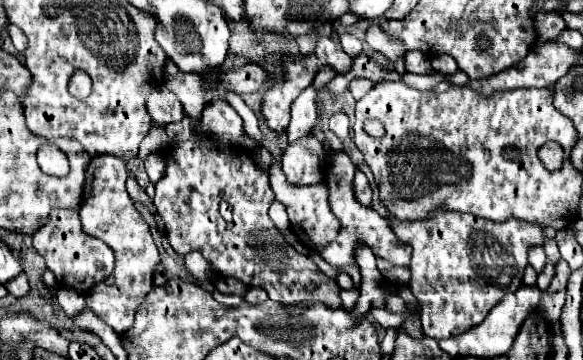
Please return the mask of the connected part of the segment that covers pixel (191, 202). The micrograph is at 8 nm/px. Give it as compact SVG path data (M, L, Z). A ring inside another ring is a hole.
M203 136L199 140L185 140L185 142L169 144L165 150L165 162L167 162L167 172L155 184L157 190L155 190L153 204L165 222L169 244L179 256L185 256L191 250L199 250L205 256L205 260L209 260L209 264L215 266L215 270L221 276L233 276L247 286L263 288L271 300L281 302L285 306L295 304L295 302L305 302L305 300L319 300L327 308L335 308L335 310L343 308L341 298L339 298L341 288L335 284L335 280L325 276L311 258L307 258L305 254L299 254L293 246L289 246L283 234L271 222L267 210L275 194L269 186L269 174L259 170L259 166L255 166L255 158L251 158L247 150L239 146L227 146L215 138ZM221 200L231 204L233 222L225 222L221 218L219 214Z

